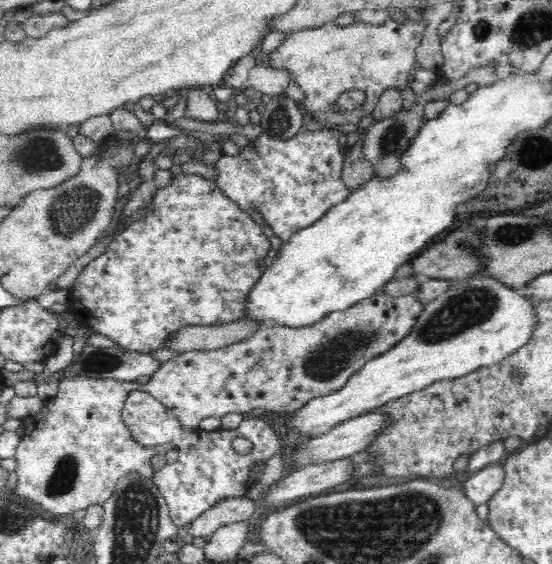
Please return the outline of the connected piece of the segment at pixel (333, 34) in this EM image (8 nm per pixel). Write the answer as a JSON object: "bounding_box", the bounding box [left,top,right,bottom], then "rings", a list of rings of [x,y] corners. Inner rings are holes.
{"bounding_box":[269,18,426,125],"rings":[[[425,18],[422,21],[407,19],[405,23],[389,19],[380,25],[355,21],[343,27],[337,25],[334,19],[319,28],[288,33],[283,43],[271,54],[269,64],[273,68],[289,70],[291,78],[303,88],[307,96],[303,108],[313,112],[319,122],[357,125],[359,118],[373,112],[383,91],[403,90],[410,86],[409,76],[417,68],[415,52],[426,26]],[[351,90],[365,92],[365,105],[351,114],[333,112],[333,106]]]}

